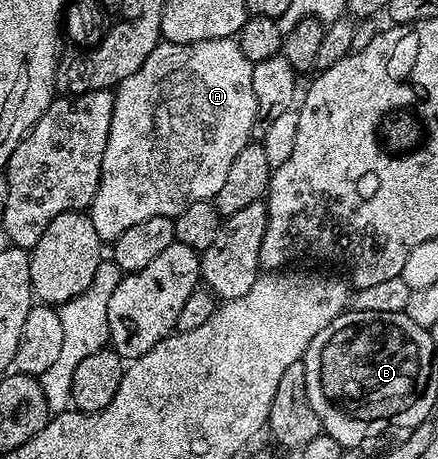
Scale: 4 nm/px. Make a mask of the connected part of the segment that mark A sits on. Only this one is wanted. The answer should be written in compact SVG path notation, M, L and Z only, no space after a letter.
M234 38L210 39L209 41L197 41L196 43L169 43L161 41L145 57L145 65L133 73L133 77L125 77L118 87L114 88L115 100L113 101L113 113L109 121L109 137L105 145L105 157L101 161L101 181L97 185L97 193L93 197L89 208L89 214L93 221L93 229L97 229L100 240L113 241L125 233L125 229L138 225L139 222L149 217L158 215L177 216L189 205L206 199L214 200L217 193L221 193L221 185L225 185L225 177L229 173L229 165L233 165L233 157L245 149L245 145L252 142L257 119L257 97L253 97L253 65L241 53L238 42Z

